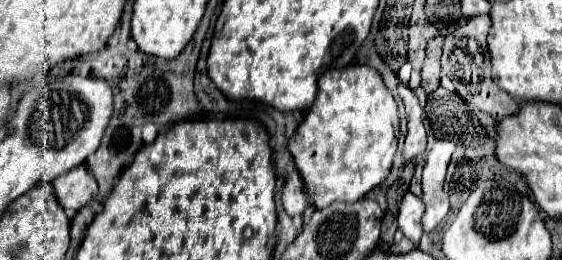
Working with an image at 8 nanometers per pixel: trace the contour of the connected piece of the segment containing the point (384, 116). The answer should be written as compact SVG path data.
M369 65L327 69L317 87L317 99L291 137L289 151L311 203L321 209L335 201L355 203L387 179L397 151L399 111L381 75Z

